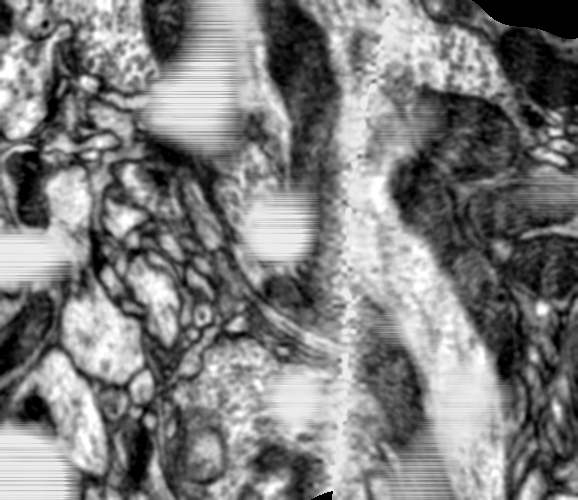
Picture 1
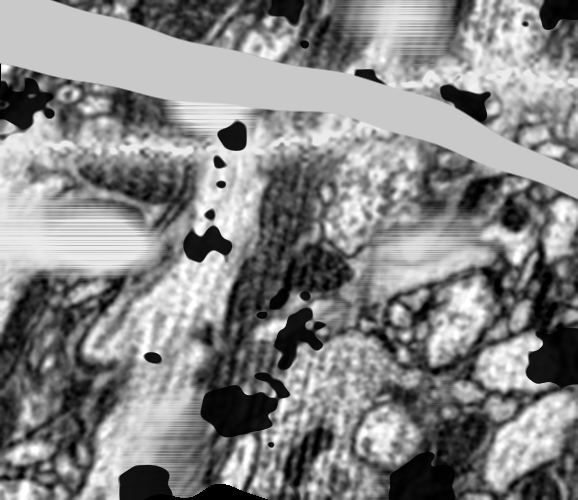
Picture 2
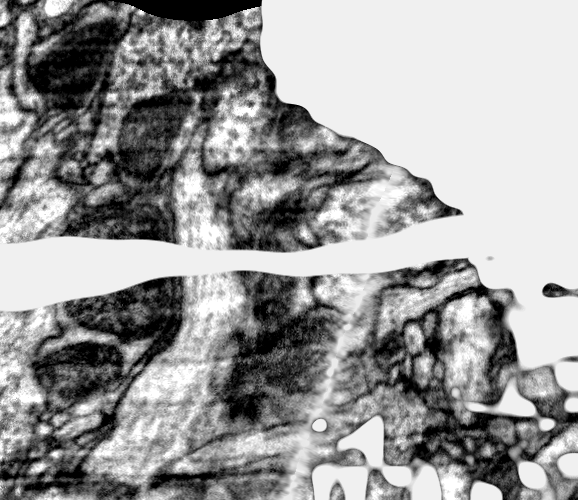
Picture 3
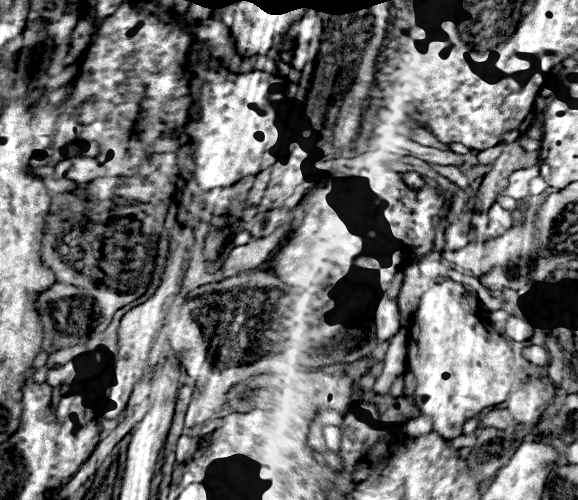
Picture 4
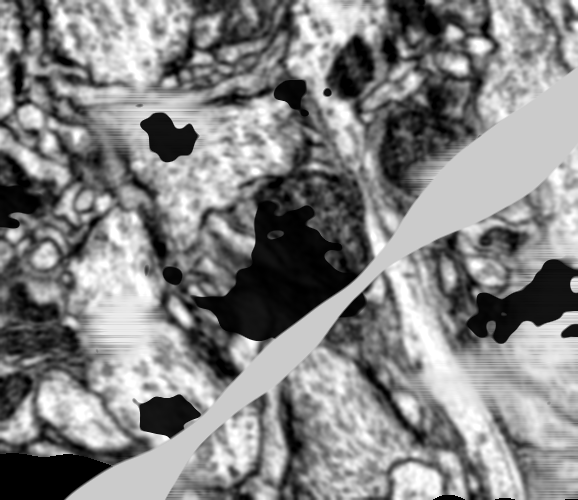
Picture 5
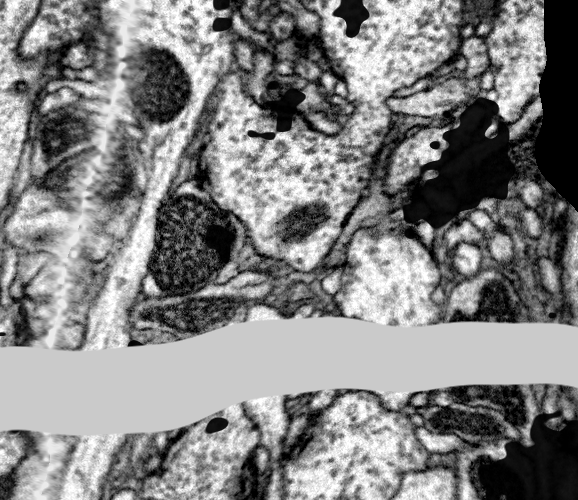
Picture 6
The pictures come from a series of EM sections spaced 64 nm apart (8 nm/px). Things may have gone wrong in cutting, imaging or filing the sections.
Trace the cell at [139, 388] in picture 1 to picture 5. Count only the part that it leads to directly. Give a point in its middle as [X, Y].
[70, 322]

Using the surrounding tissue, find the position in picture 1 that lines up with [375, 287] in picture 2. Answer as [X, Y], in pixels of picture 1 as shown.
[232, 290]

